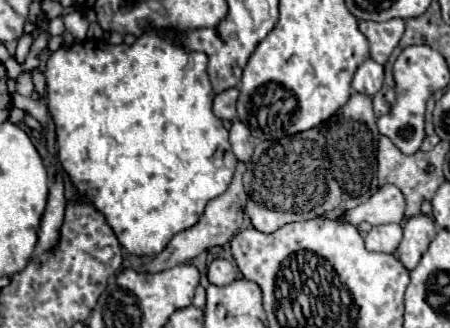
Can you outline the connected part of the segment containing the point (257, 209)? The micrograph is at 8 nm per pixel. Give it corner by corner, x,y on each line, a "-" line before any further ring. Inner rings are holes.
353,92
349,102
343,108
339,108
339,112
333,114
329,120
325,120
321,124
321,130
317,130
317,134
325,134
325,138
301,138
301,132
299,132
297,138
285,136
281,140
257,142
255,152
251,156
253,184
251,184
251,194
245,206
245,214
251,218
251,224
259,232
275,232
277,228
289,222
325,216
327,212
339,208
347,198
359,198
371,188
377,138
379,138
371,98
365,94

